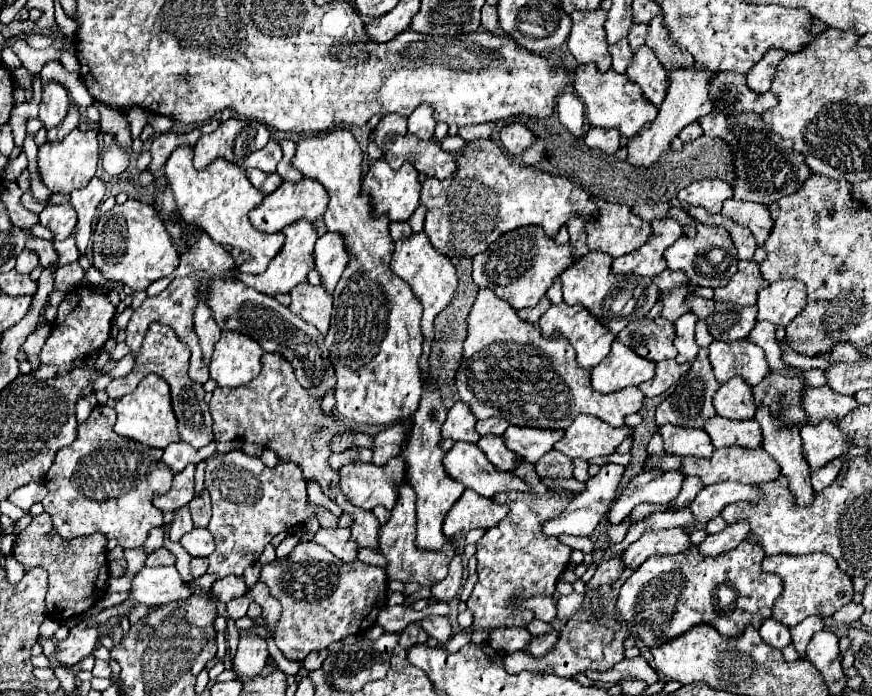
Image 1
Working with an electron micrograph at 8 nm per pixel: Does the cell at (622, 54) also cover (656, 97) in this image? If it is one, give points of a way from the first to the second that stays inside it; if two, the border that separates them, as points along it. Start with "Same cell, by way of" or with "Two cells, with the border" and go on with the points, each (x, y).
Two cells, with the border (625, 74), (627, 68), (629, 67), (629, 64), (631, 64), (631, 62), (633, 61), (634, 51)

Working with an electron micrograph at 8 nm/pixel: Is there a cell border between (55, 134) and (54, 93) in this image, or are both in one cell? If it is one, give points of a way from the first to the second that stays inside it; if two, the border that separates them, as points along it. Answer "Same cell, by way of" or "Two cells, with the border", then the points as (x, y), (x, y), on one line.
Two cells, with the border (47, 130), (59, 126), (67, 117), (68, 109), (71, 109), (73, 104)

